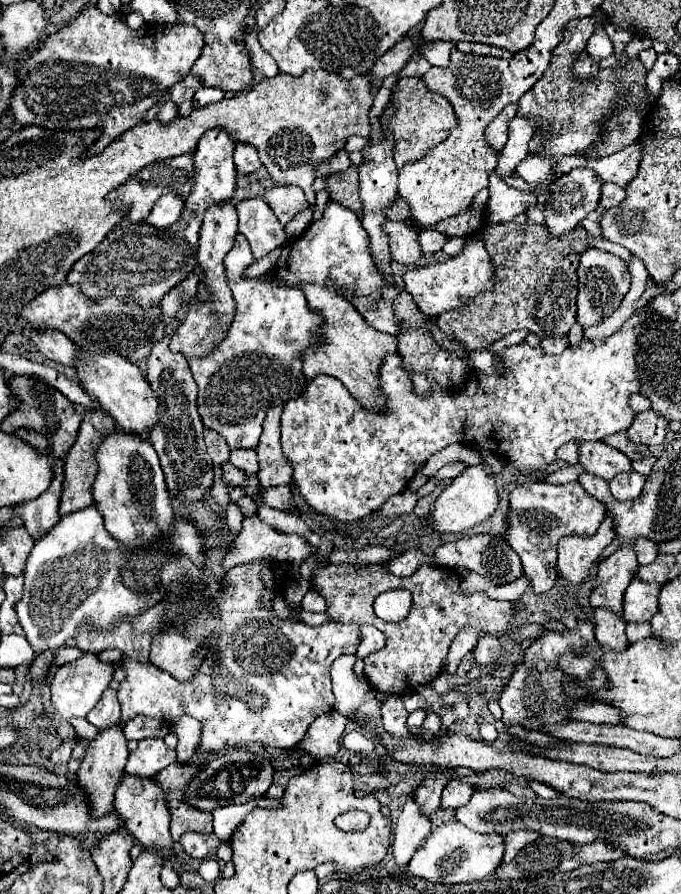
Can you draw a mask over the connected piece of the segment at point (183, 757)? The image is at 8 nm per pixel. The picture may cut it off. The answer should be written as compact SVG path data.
M177 717L177 721L171 721L171 733L177 735L179 745L177 745L177 761L187 763L191 761L199 739L201 739L201 721L193 717Z

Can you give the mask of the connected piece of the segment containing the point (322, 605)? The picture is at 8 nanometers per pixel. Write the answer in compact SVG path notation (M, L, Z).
M307 591L307 595L303 597L303 609L305 611L315 611L315 613L325 613L327 611L327 603L319 593Z

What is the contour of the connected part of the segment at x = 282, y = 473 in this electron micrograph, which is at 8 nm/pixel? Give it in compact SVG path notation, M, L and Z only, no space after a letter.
M273 407L267 411L267 417L263 421L261 441L255 447L259 455L259 463L261 463L259 487L264 490L275 487L275 485L285 485L293 473L293 469L289 469L289 463L281 455L279 417L281 417L281 407Z

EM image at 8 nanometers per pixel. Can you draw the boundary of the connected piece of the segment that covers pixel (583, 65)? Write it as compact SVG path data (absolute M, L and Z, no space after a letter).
M581 53L579 59L575 61L573 65L573 71L575 71L575 77L577 79L587 79L593 75L593 57L589 57L587 53Z

